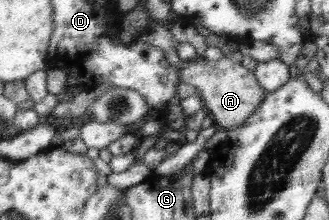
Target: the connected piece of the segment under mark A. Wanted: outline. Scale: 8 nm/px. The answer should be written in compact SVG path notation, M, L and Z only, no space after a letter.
M227 57L213 62L206 58L192 59L183 65L181 70L183 80L195 87L196 93L199 93L202 99L203 107L209 111L214 124L227 132L241 127L254 114L267 95L253 71L245 68L241 63L233 63Z

